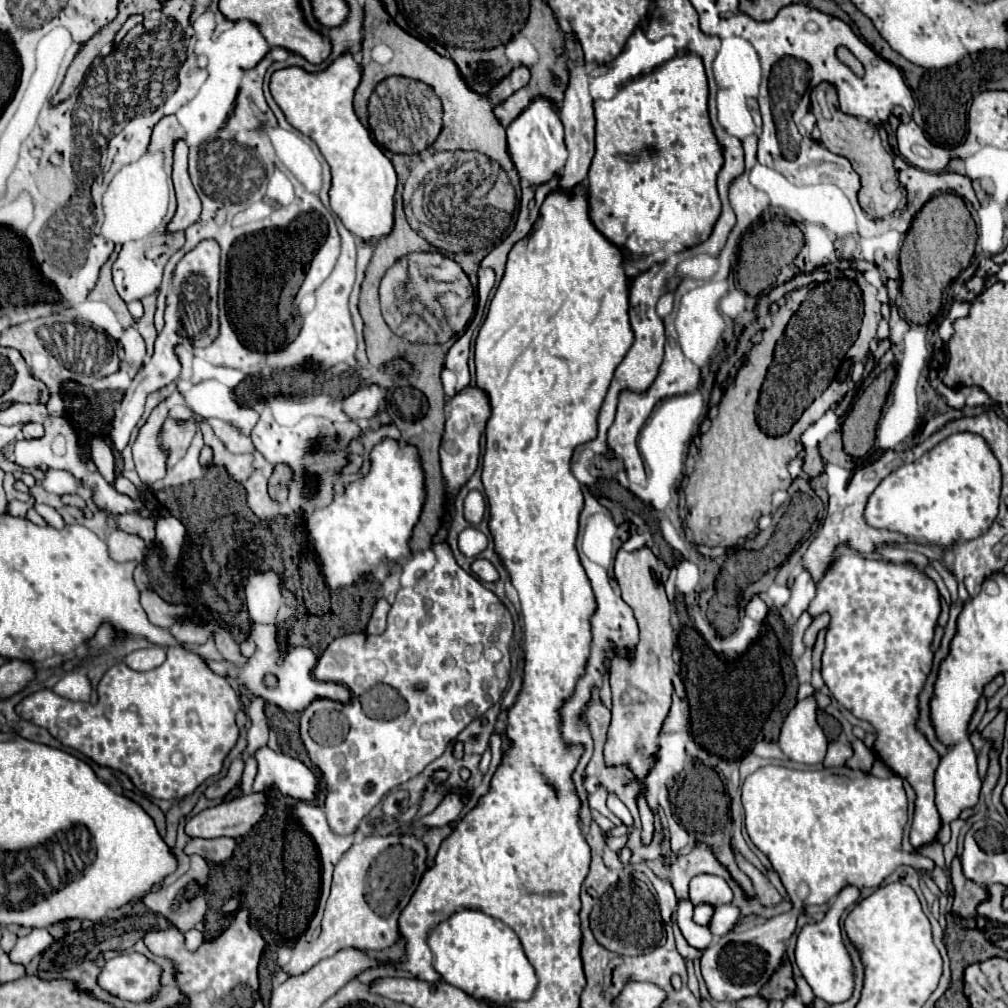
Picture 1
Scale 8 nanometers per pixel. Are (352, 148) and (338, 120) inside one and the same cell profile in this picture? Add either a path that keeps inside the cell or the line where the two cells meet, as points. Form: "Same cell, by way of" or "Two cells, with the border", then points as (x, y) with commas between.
Same cell, by way of (343, 134)

